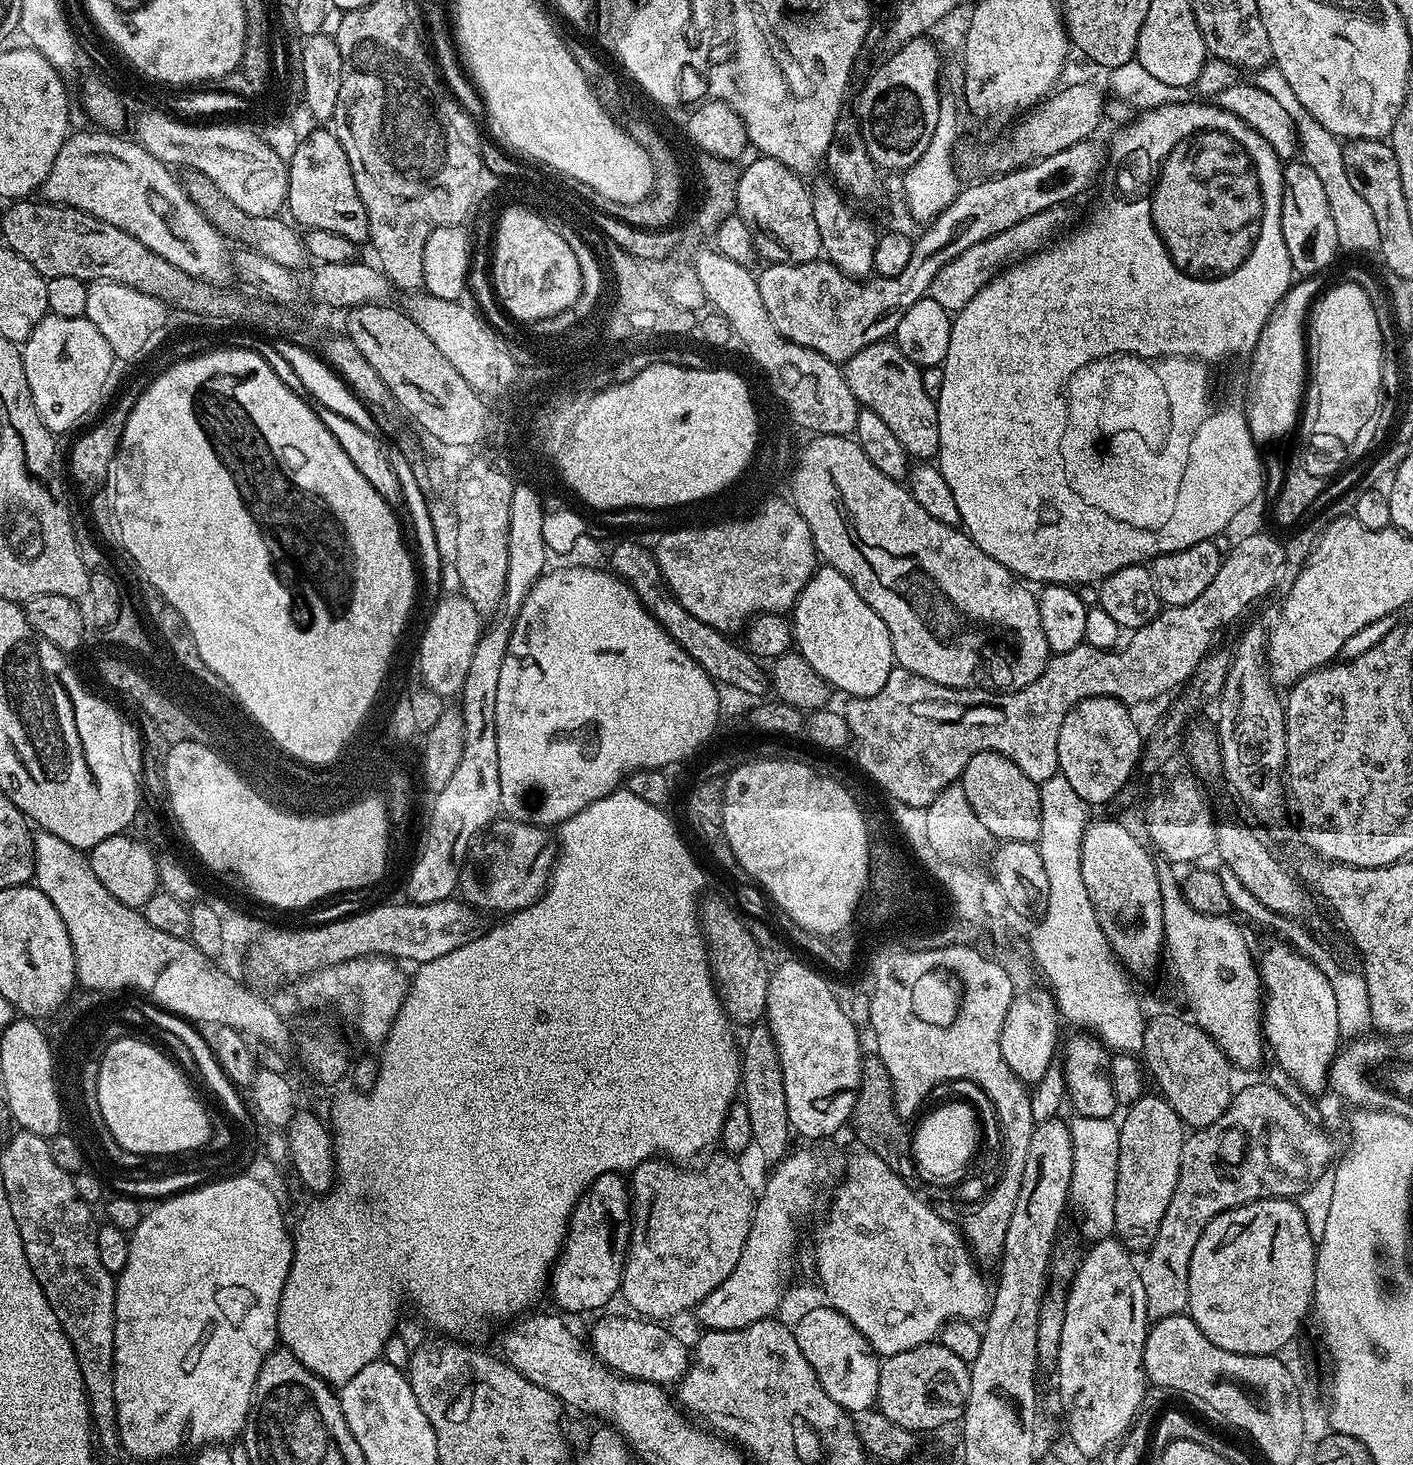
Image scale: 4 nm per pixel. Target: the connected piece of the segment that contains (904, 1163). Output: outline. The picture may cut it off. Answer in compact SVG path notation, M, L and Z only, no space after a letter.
M875 1054L864 1056L863 1078L860 1082L859 1094L856 1096L853 1126L861 1147L875 1153L903 1180L912 1182L917 1179L918 1171L911 1152L911 1133L908 1130L906 1133L907 1127L896 1114L893 1106L892 1079L885 1063Z

